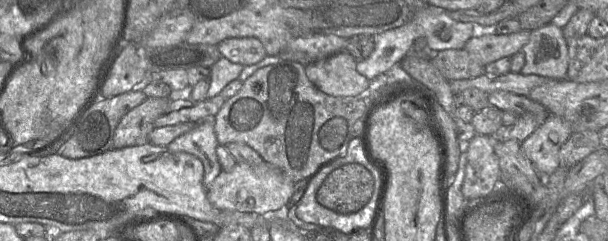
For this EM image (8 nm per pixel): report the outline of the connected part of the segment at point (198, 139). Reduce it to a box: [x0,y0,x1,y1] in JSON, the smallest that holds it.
[167,119,223,186]

